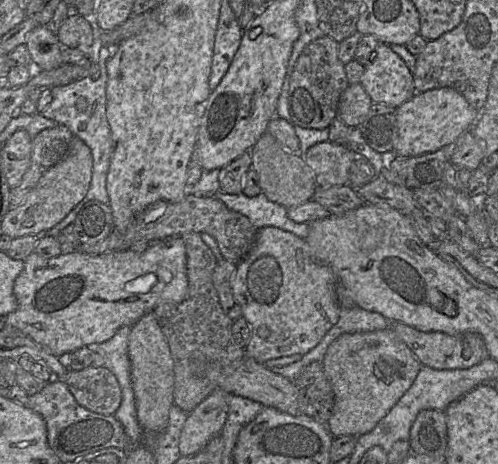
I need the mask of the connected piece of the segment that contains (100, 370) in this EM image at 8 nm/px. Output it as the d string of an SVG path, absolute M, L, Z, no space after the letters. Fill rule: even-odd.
M89 366L80 371L70 370L64 379L59 379L66 383L69 391L72 393L77 403L84 408L102 415L114 415L120 407L122 401L122 391L115 375L106 367Z

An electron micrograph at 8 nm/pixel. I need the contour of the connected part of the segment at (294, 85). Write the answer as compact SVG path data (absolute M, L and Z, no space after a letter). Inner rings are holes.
M329 36L317 38L298 57L288 92L288 110L292 124L308 129L324 129L336 118L339 98L349 85L345 64L338 58L338 43Z

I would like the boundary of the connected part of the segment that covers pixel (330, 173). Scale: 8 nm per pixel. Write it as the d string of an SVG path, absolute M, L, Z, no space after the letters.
M330 141L319 142L301 154L314 173L318 186L348 185L350 168L357 153L346 145Z

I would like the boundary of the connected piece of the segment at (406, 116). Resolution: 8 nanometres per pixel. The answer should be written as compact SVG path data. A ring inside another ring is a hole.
M442 87L415 93L396 108L396 139L393 151L397 156L413 157L454 145L457 138L477 123L480 112L472 107L456 89Z

